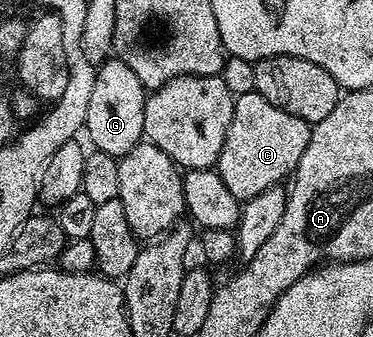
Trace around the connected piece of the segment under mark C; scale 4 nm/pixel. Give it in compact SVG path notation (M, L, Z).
M254 91L236 96L233 119L221 147L217 172L239 202L261 195L269 187L286 182L301 163L305 147L309 147L312 122L297 119L281 107L273 107L269 99Z

